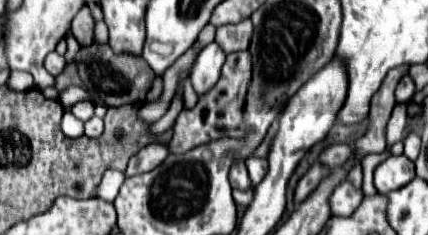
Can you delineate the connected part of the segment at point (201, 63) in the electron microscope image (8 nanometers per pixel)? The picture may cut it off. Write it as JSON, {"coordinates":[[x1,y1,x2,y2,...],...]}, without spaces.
{"coordinates":[[211,42,201,50,191,68,191,82,197,94,203,94,203,90,209,90,219,80,223,62,225,62,225,52,217,42]]}

